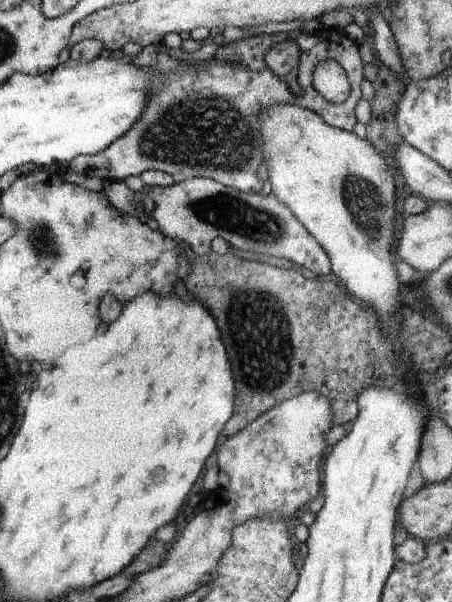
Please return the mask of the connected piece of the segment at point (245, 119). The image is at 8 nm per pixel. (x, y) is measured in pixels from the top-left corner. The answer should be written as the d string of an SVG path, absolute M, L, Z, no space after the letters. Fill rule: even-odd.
M344 30L261 34L218 48L212 63L194 71L183 64L184 60L170 57L167 50L158 48L158 44L145 46L137 58L131 59L135 65L150 67L155 76L153 90L141 118L107 149L96 155L76 155L72 162L57 166L60 170L70 170L74 174L103 181L124 181L128 176L157 170L168 173L176 183L198 177L215 180L245 193L259 193L262 183L256 170L264 162L260 122L263 107L277 103L296 105L318 114L331 127L352 133L357 122L355 109L362 97L360 83L364 79L358 48ZM282 41L294 41L299 46L296 88L280 80L267 68L264 60L267 51ZM322 61L334 61L346 73L351 88L346 102L328 102L314 90L313 72Z

